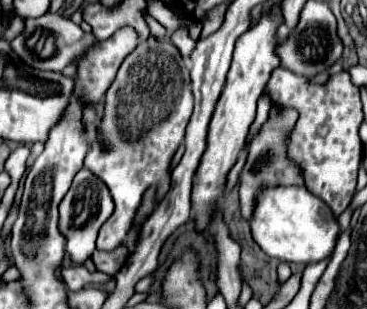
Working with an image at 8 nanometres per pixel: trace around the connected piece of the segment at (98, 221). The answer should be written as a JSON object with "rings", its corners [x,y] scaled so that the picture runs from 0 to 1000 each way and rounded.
{"rings":[[[232,540],[221,560],[204,566],[199,599],[188,605],[188,625],[172,638],[161,663],[161,748],[177,761],[177,819],[193,832],[204,851],[226,851],[232,838],[248,832],[259,812],[259,773],[270,754],[270,735],[286,722],[286,709],[308,689],[308,644],[297,638],[297,612],[286,592],[243,560]]]}

